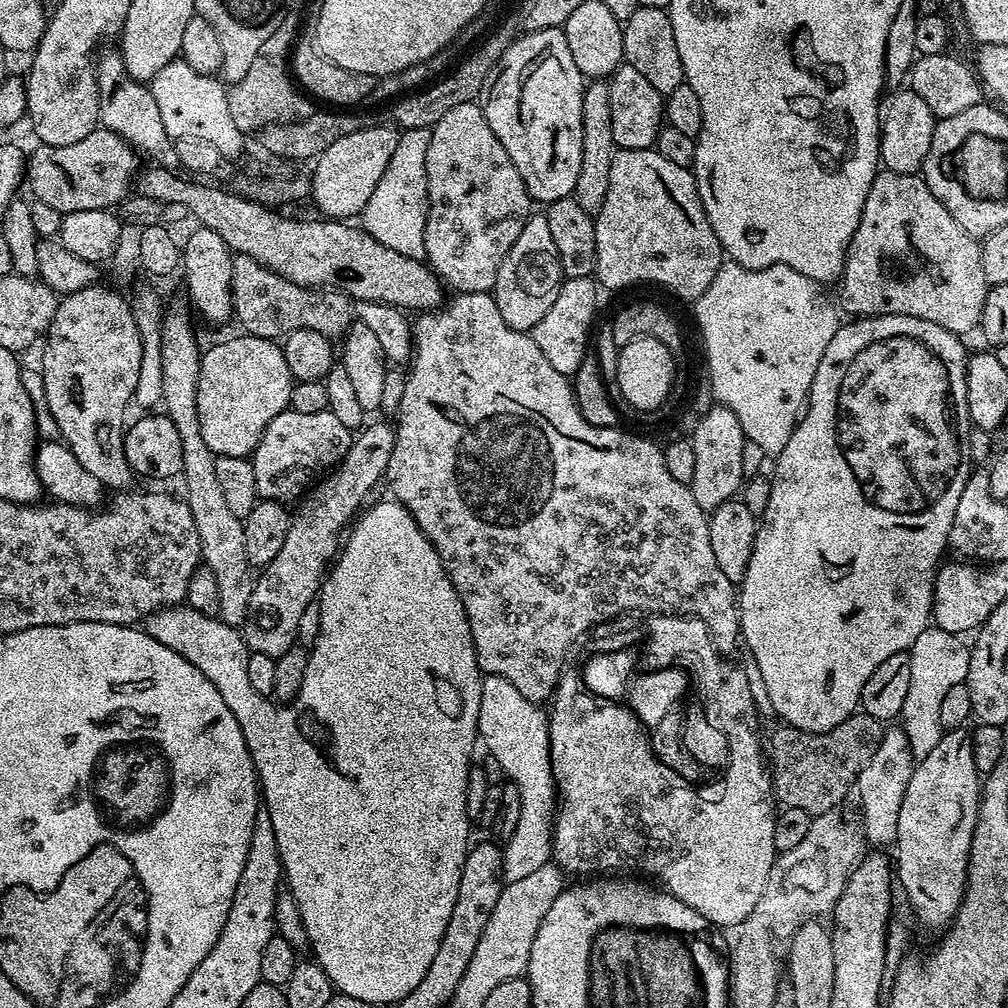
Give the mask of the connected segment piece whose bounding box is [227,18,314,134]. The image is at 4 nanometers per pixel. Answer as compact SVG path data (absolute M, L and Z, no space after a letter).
M285 20L274 34L270 34L270 38L266 38L266 46L258 50L258 58L254 58L250 70L246 70L246 78L227 89L230 118L234 118L240 132L256 134L267 124L298 122L314 110L313 101L305 95L290 71L290 53L298 36L294 20Z

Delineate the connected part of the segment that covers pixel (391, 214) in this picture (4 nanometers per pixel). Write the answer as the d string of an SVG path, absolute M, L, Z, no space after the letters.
M406 129L400 132L398 146L394 146L394 154L386 165L382 178L378 178L378 186L374 186L374 194L370 194L370 202L366 202L362 213L362 227L370 234L370 238L378 238L382 246L390 246L390 250L398 250L406 254L406 258L424 260L424 235L426 234L426 218L428 217L428 183L426 182L426 150L430 146L432 129Z

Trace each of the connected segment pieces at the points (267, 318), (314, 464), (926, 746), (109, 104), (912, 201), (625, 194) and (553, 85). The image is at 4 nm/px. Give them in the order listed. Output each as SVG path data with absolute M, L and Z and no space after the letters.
M250 256L232 257L232 310L245 333L279 341L294 330L318 330L329 338L343 337L354 322L354 301L334 288L307 288L282 278Z
M289 410L278 414L278 418L266 426L250 457L259 499L289 502L303 497L317 477L335 469L340 463L346 450L350 450L353 435L353 429L342 426L342 422L338 422L338 418L328 411L322 414L298 414Z
M929 626L918 634L908 652L910 658L910 691L906 694L906 702L902 702L899 719L906 738L910 742L910 750L917 761L926 758L934 746L943 738L946 729L938 718L942 711L942 701L946 693L954 686L965 683L970 670L970 648L959 635L947 632L935 626Z
M119 51L103 52L99 53L96 61L96 77L100 95L99 123L114 134L120 135L139 153L150 156L154 159L151 161L159 167L179 169L180 163L175 143L172 137L166 134L166 126L162 126L162 114L158 114L158 106L154 103L151 87L129 76L124 65L124 57Z
M877 171L870 194L866 194L866 206L862 206L858 230L854 230L844 258L844 275L838 284L840 300L852 318L913 316L926 318L926 322L934 322L951 332L965 334L979 325L990 287L982 270L980 246L981 241L962 230L962 226L954 222L954 214L934 198L923 175Z
M655 147L642 150L617 148L614 158L610 162L610 190L606 190L606 202L602 202L602 210L594 219L596 221L596 271L594 276L601 289L628 288L631 284L661 284L662 287L669 288L674 295L681 296L688 302L694 302L704 293L706 286L710 286L710 282L714 282L714 274L718 274L722 263L722 249L706 218L706 210L702 206L702 198L698 194L696 178L692 175L691 168L677 166L674 162L669 162L667 158L662 158L662 154L657 152Z
M563 27L525 31L523 35L517 35L504 51L507 63L487 85L482 107L490 130L494 130L494 138L498 138L502 150L510 154L510 162L514 162L514 170L518 170L528 195L533 201L540 203L541 200L541 205L547 206L558 198L572 196L576 190L578 170L582 166L582 94L586 78L578 70L570 46L566 46Z

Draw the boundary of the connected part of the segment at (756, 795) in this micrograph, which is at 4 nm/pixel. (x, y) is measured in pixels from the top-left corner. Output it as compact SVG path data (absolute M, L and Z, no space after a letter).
M723 655L704 656L704 660L700 660L700 666L696 669L700 696L704 696L704 704L708 704L708 716L712 716L712 720L716 720L716 724L720 724L720 728L724 728L724 732L728 732L728 740L732 740L732 768L728 768L728 780L724 780L724 784L716 784L716 788L704 788L704 792L692 792L692 788L688 788L688 784L684 784L684 780L676 780L676 776L672 776L672 772L664 772L664 768L656 768L656 760L652 760L652 751L650 748L644 748L644 740L640 740L642 735L646 733L645 729L636 732L636 727L639 726L638 722L628 720L628 716L620 716L620 712L616 712L620 706L619 703L608 702L603 705L605 708L596 708L593 712L580 712L579 706L576 705L575 686L567 684L567 682L559 685L558 695L554 700L556 709L550 712L547 717L549 750L552 753L552 770L558 793L558 803L555 805L552 822L551 854L551 859L557 868L568 874L577 872L580 875L577 877L580 878L592 878L597 874L639 874L641 877L655 882L663 891L668 892L674 898L686 902L686 906L690 906L690 910L702 914L702 918L706 918L709 925L715 926L717 929L735 929L748 917L750 910L754 910L758 898L762 898L762 890L766 890L766 878L770 878L772 864L778 855L774 846L774 822L778 808L774 803L772 778L769 765L766 763L766 752L765 749L764 752L760 749L760 736L756 733L758 717L754 698L750 698L750 686L746 686L746 674L739 663L737 665L731 664L728 660L731 659L725 658Z

